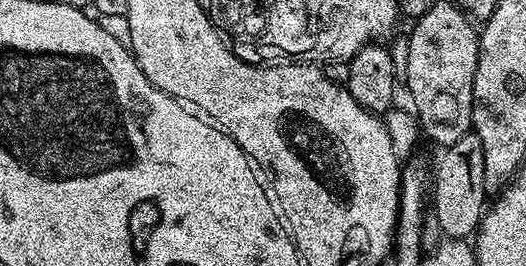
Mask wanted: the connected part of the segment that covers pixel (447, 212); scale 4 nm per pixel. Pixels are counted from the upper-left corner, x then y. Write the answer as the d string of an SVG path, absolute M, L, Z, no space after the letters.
M474 130L464 133L460 141L441 148L442 156L432 167L432 219L438 222L447 239L469 240L478 230L478 224L488 206L484 189L484 145Z

